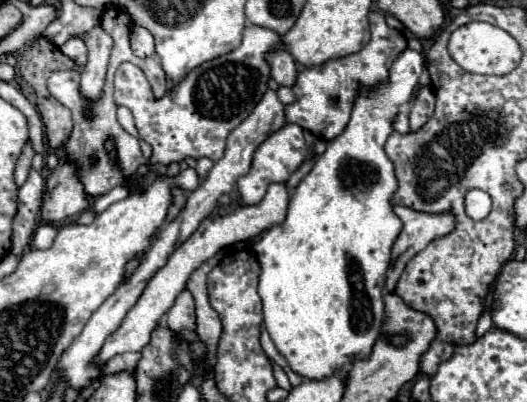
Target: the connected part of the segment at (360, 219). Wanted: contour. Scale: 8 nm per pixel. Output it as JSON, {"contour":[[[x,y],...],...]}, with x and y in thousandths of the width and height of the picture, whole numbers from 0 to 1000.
{"contour":[[[770,119],[744,159],[732,209],[717,214],[710,229],[683,229],[653,328],[622,353],[619,378],[558,468],[543,547],[509,567],[482,607],[482,632],[497,667],[490,731],[501,761],[501,811],[554,925],[573,940],[615,945],[664,900],[698,891],[725,826],[729,692],[740,662],[740,617],[763,567],[763,552],[748,537],[740,512],[740,488],[751,478],[755,458],[729,358],[744,328],[740,303],[755,284],[759,259],[782,249],[801,174],[801,129]]]}

